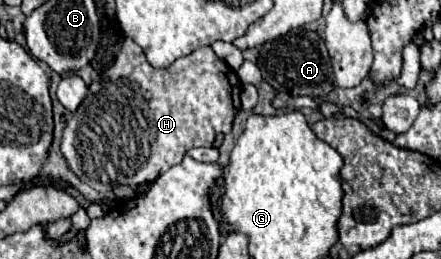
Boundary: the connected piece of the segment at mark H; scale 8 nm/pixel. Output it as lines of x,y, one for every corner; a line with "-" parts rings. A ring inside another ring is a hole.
126,37
112,67
90,85
88,95
68,121
62,155
78,179
100,193
118,185
142,185
156,181
160,173
180,163
188,149
210,147
216,133
230,131
238,111
238,77
216,57
212,47
200,47
166,69
154,69
140,45
-
230,81
236,81
236,105

